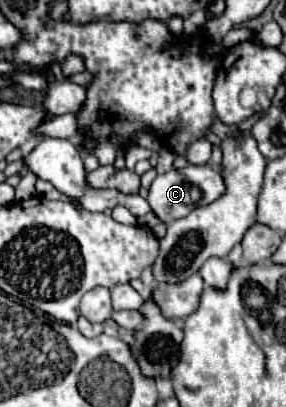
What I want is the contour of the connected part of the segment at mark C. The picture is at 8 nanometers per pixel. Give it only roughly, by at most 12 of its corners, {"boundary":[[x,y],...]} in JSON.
{"boundary":[[210,166],[158,174],[152,212],[170,224],[224,196]]}

